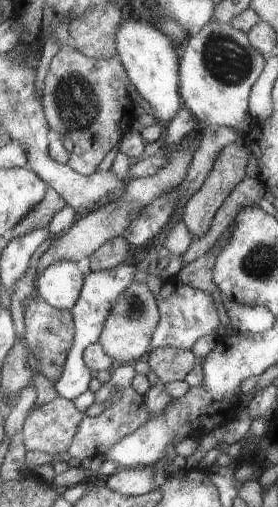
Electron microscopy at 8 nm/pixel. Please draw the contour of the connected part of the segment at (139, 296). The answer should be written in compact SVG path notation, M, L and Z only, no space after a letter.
M131 283L131 286L119 295L118 303L115 303L114 310L111 311L106 320L106 326L103 327L98 343L116 365L129 364L129 361L139 359L153 349L151 339L158 328L157 323L160 323L160 312L157 311L158 305L155 305L155 297L151 295L147 287L145 283Z

